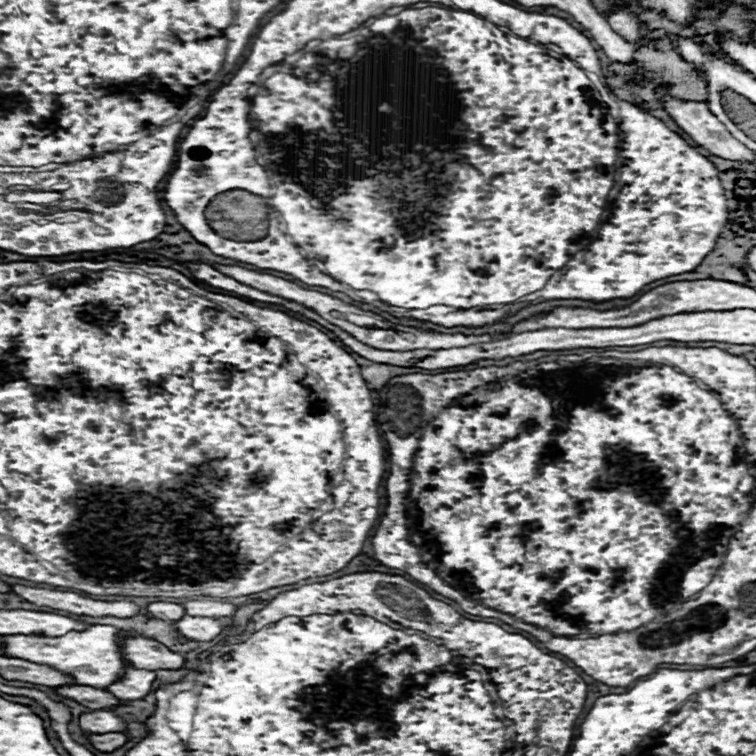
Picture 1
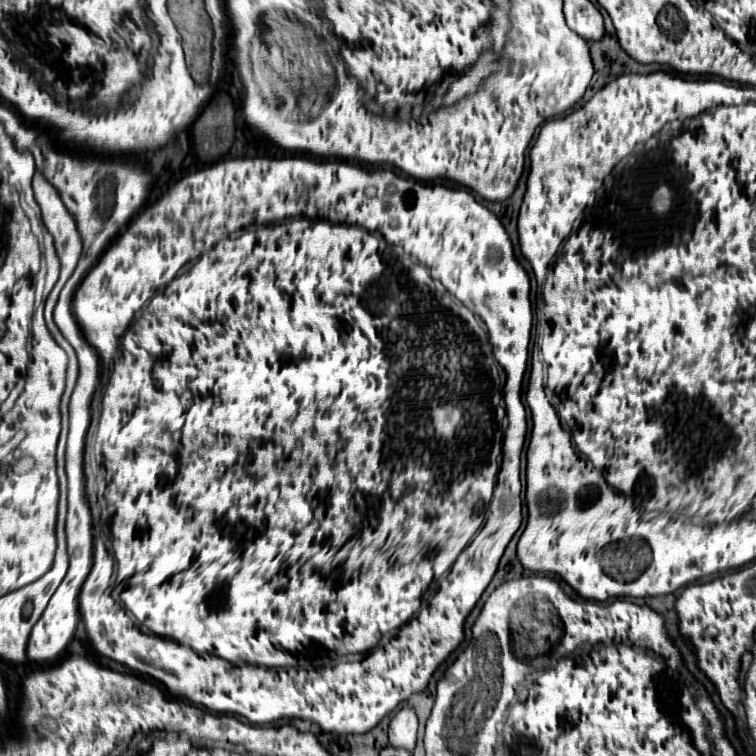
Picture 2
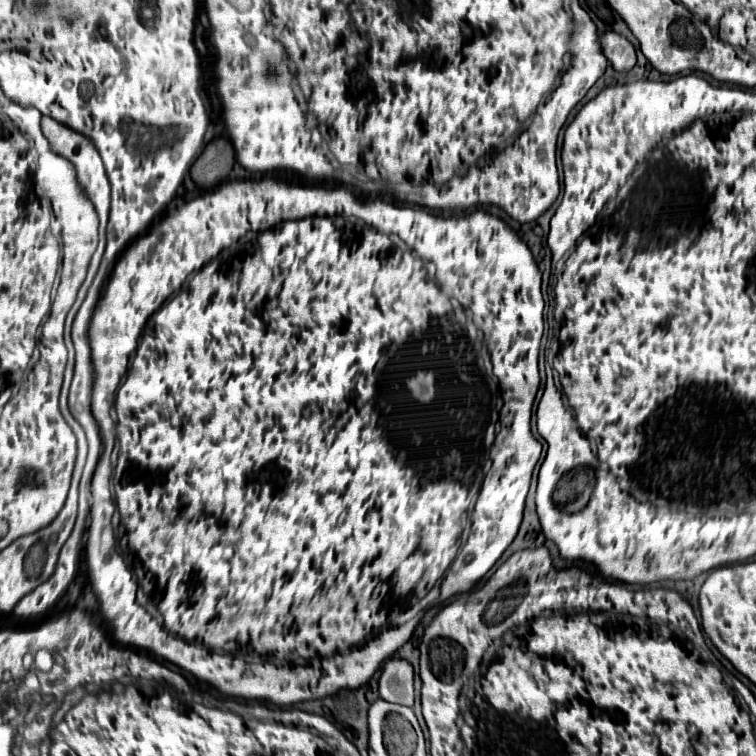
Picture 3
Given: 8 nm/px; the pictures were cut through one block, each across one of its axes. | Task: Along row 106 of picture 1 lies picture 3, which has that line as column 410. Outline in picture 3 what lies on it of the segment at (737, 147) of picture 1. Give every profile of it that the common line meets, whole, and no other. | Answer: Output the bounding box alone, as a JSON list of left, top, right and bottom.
[380,658,414,706]

